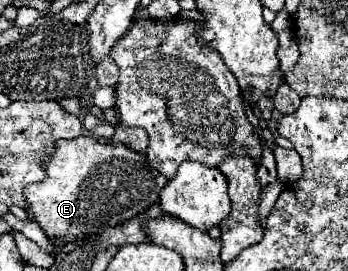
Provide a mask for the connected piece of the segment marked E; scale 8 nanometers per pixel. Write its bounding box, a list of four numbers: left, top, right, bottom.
[25,135,169,253]

